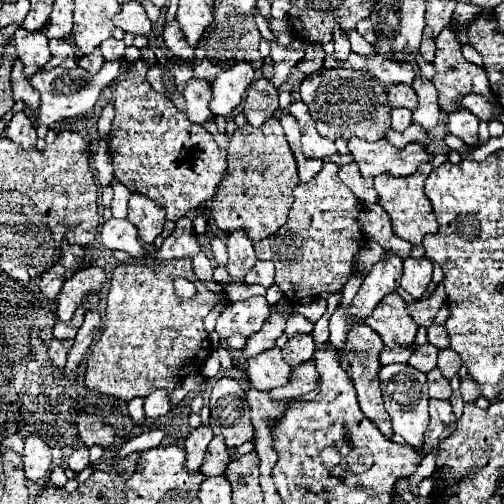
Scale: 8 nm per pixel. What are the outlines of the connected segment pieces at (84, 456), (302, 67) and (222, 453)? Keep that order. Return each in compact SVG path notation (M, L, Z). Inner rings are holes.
M88 447L76 449L76 451L68 457L68 467L70 467L74 473L80 473L88 463L90 463L90 459L88 459Z
M310 44L305 57L297 67L305 75L311 75L323 67L323 48L320 44Z
M214 437L208 445L208 451L206 451L206 457L204 457L204 463L200 467L200 471L208 477L212 475L224 475L226 471L226 465L230 461L230 453L228 453L228 447L224 445L222 437Z

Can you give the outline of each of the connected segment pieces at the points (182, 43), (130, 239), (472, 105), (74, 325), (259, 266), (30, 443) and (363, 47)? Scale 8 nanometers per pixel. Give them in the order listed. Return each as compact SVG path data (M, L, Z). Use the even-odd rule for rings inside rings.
M172 21L172 23L164 25L164 43L172 51L172 55L178 57L180 61L192 60L194 47L190 47L186 43L186 37L182 37L182 29L180 29L178 21Z
M110 219L102 225L100 237L106 249L116 249L116 251L126 251L132 257L144 255L144 247L138 239L136 227L128 219Z
M468 93L466 97L462 97L462 101L458 101L460 107L466 107L468 111L472 111L478 119L484 119L484 121L490 121L490 119L496 119L496 107L492 103L486 103L484 97L478 97L474 93Z
M80 305L80 307L76 309L72 321L68 321L68 323L56 321L56 325L54 325L54 337L56 337L56 339L72 339L72 337L78 333L78 329L82 327L84 313L86 313L86 309L84 309L84 305Z
M256 261L242 281L246 285L262 285L268 289L274 285L274 265L270 261Z
M30 435L24 439L24 455L22 457L24 457L26 479L38 481L48 475L52 455L50 455L50 447L40 437Z
M350 29L348 31L348 39L352 43L352 51L358 53L358 55L366 55L366 57L372 57L374 55L374 47L362 39L362 35L356 33L356 29Z

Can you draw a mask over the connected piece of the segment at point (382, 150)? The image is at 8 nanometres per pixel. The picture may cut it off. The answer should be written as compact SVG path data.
M348 139L348 149L360 167L362 177L376 177L378 173L390 173L394 177L412 175L420 163L428 163L432 155L418 143L410 143L406 149L396 149L386 139L368 143L362 139Z

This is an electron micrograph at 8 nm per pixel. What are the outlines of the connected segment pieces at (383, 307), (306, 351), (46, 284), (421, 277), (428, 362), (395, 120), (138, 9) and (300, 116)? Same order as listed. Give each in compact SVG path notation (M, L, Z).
M398 293L386 295L364 323L382 337L386 347L396 347L396 345L412 347L414 345L418 325L406 313L406 303Z
M298 335L298 337L292 337L288 339L286 347L282 349L282 355L284 355L284 361L292 367L304 363L304 361L310 361L312 355L314 355L314 339L312 335Z
M58 262L40 276L39 289L50 300L57 298L66 278L67 269L63 265L65 264Z
M404 259L404 275L400 287L406 289L414 299L420 299L432 281L432 263L430 259Z
M426 343L426 345L416 345L414 347L414 353L412 353L412 357L410 357L410 365L412 367L416 367L418 371L422 371L422 373L428 373L430 369L434 369L436 367L436 355L438 355L438 347L434 347L434 345L430 345L430 343Z
M392 109L392 129L396 131L408 129L408 125L412 123L410 117L412 117L412 111L408 109Z
M138 1L124 3L120 13L114 15L114 25L128 31L128 33L136 33L136 35L144 35L144 37L148 37L152 31L146 11L144 11L142 3L138 3Z
M294 101L290 105L290 113L296 117L298 125L300 125L300 133L302 133L302 151L306 157L312 159L324 159L332 153L336 153L336 145L334 141L328 141L324 137L318 135L316 125L308 113L308 107L304 101Z

